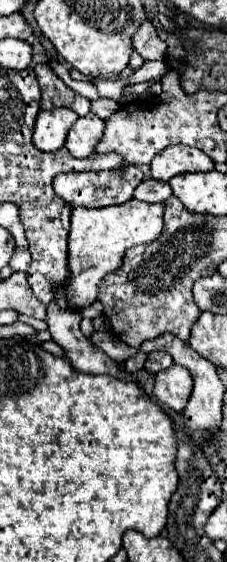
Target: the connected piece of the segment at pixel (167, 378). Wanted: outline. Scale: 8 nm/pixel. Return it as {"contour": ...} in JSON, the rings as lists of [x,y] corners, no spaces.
{"contour":[[[172,364],[170,368],[156,374],[154,396],[160,404],[182,412],[186,408],[186,400],[190,398],[192,384],[194,382],[190,380],[190,372],[186,372],[186,368],[180,364]]]}

